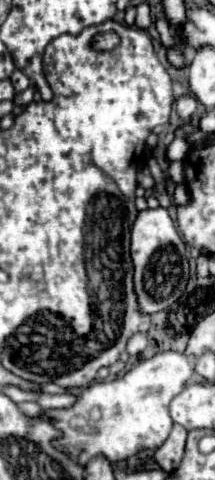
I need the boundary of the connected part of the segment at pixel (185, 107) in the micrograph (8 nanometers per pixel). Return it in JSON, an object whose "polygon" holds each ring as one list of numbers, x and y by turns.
{"polygon":[[182,96,176,100,176,114,182,118,182,120,190,120,190,116,194,114,196,110,196,98,190,98,190,96]]}

